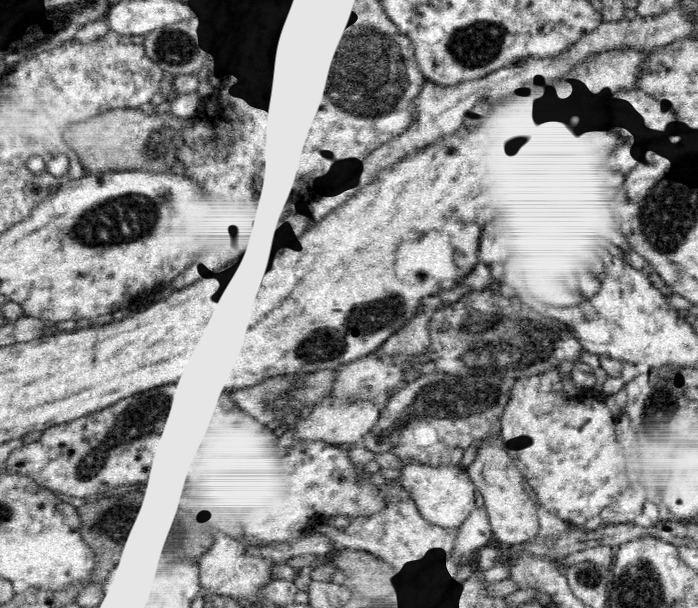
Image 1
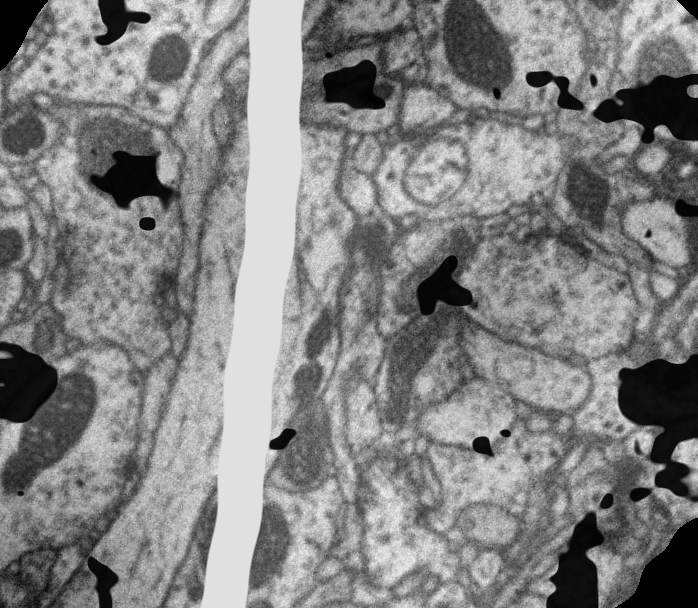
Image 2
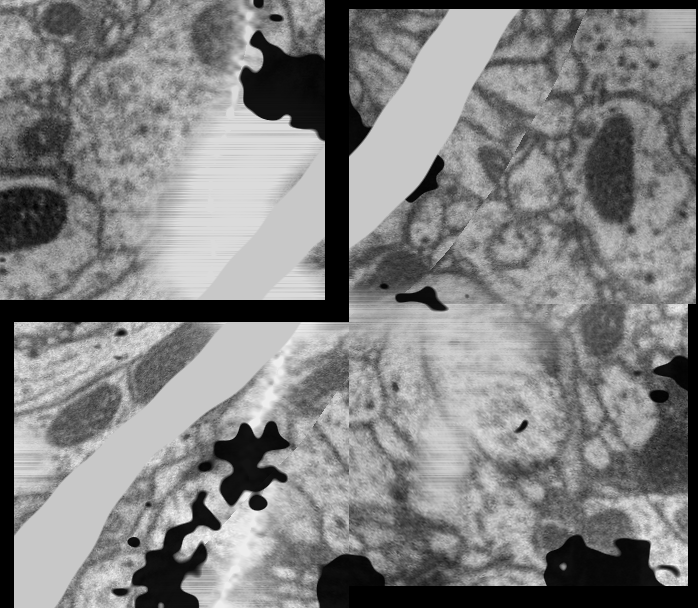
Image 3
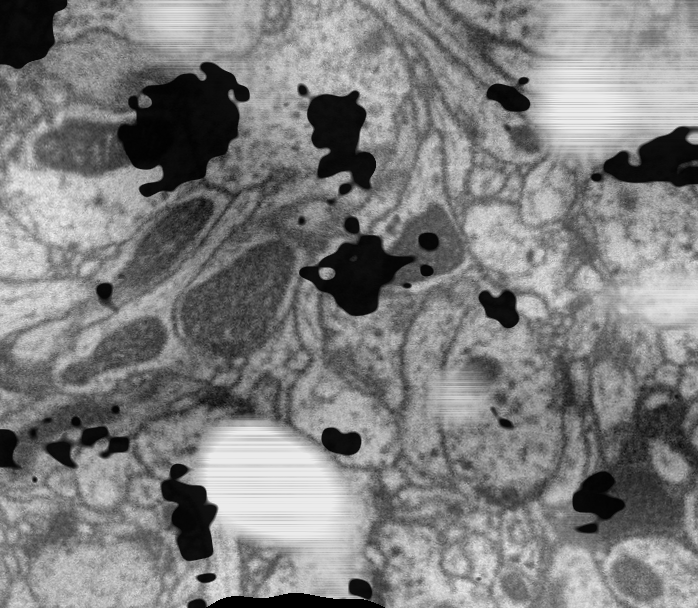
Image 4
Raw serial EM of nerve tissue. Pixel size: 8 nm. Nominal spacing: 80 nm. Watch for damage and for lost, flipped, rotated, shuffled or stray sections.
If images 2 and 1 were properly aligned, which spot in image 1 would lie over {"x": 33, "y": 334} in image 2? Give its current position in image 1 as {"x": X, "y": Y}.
{"x": 144, "y": 137}

